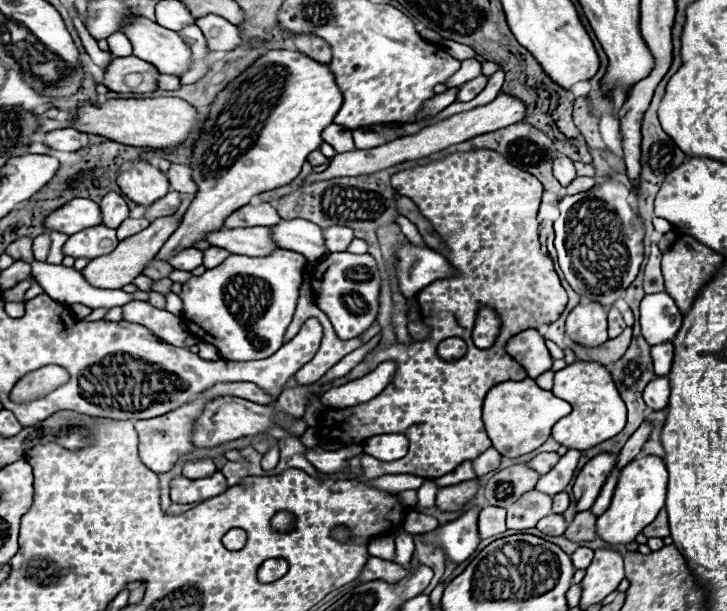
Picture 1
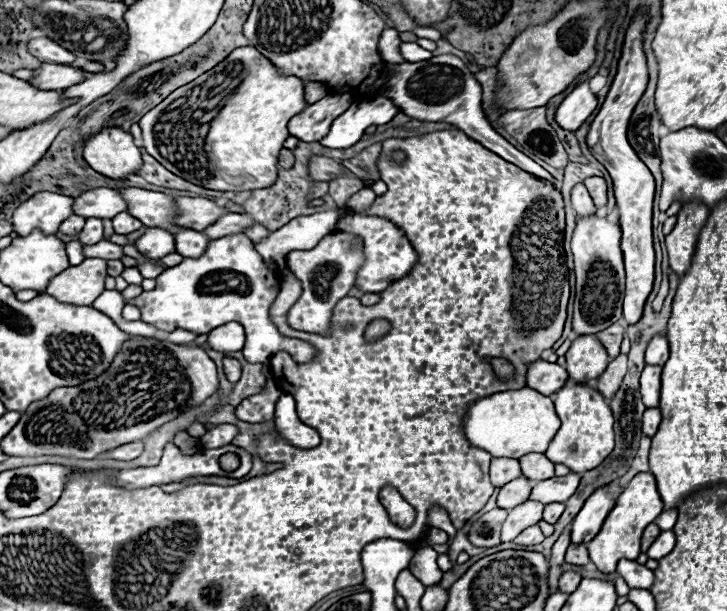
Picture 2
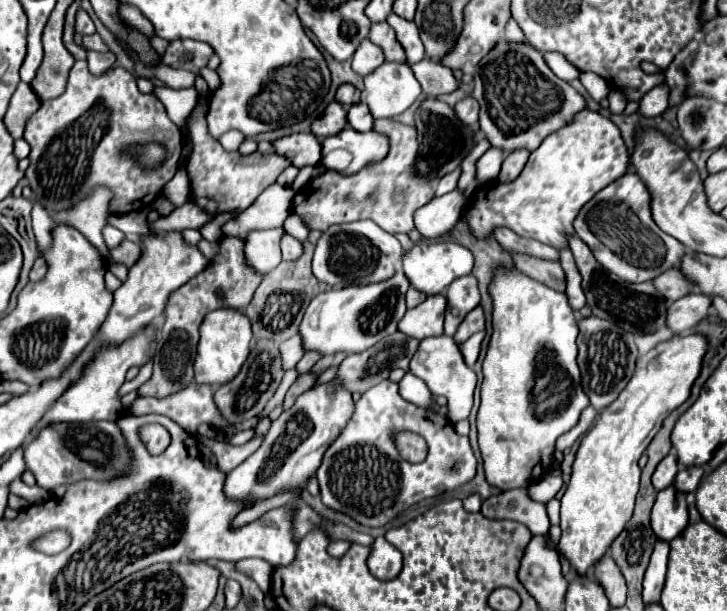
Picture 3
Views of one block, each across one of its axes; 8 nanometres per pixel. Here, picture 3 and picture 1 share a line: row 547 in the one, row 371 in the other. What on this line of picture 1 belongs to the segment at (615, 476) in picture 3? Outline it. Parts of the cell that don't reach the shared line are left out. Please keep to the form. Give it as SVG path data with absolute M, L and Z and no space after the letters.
M574 362L558 370L552 392L572 404L572 412L552 428L552 438L566 448L592 448L616 436L626 424L626 404L612 380L612 374L598 362Z

